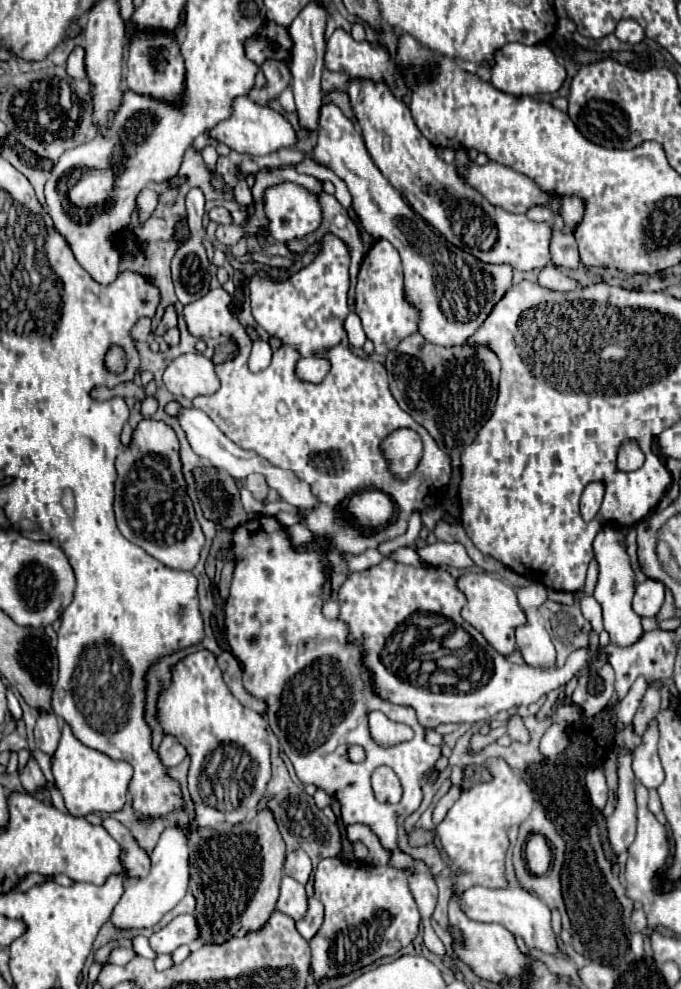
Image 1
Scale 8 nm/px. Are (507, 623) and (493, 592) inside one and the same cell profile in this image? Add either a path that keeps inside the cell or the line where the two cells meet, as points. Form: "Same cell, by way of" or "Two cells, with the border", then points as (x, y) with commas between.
Same cell, by way of (496, 608)

